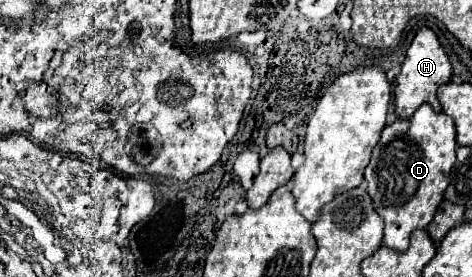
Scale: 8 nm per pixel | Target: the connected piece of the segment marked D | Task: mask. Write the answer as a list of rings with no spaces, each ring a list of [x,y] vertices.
[[[421,105],[411,119],[395,119],[383,129],[365,169],[365,181],[375,209],[385,221],[385,247],[405,251],[409,247],[409,235],[433,221],[449,185],[455,149],[453,119],[445,113],[433,113],[429,105]]]

